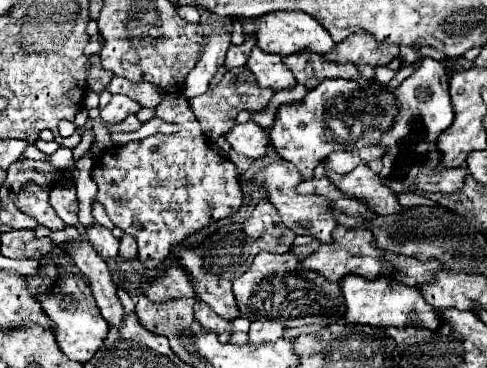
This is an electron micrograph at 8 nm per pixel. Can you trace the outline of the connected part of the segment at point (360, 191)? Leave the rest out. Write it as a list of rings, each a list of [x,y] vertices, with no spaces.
[[[358,165],[358,169],[346,175],[338,175],[328,169],[328,179],[348,197],[366,201],[376,213],[400,213],[404,209],[398,203],[396,193],[390,191],[368,165]]]

